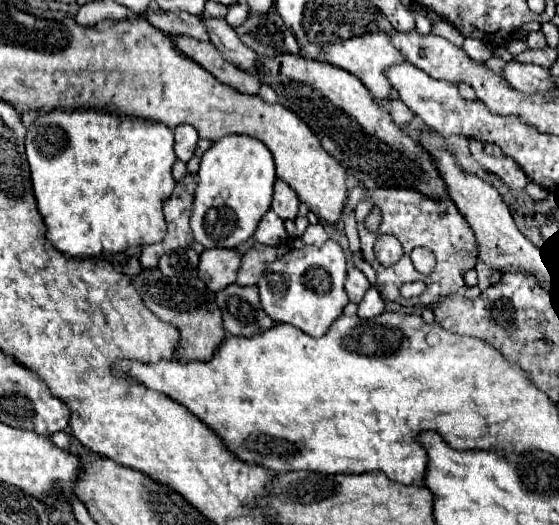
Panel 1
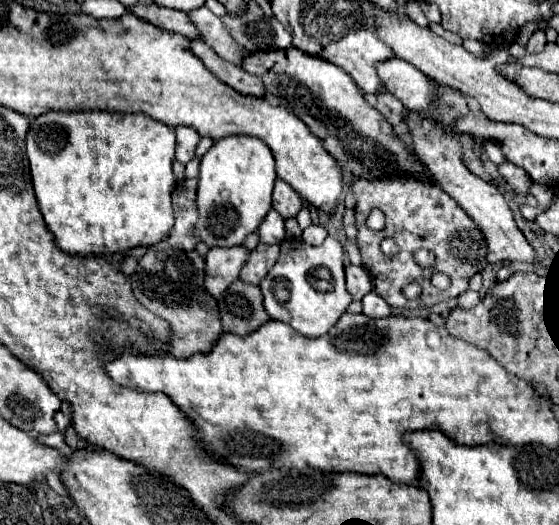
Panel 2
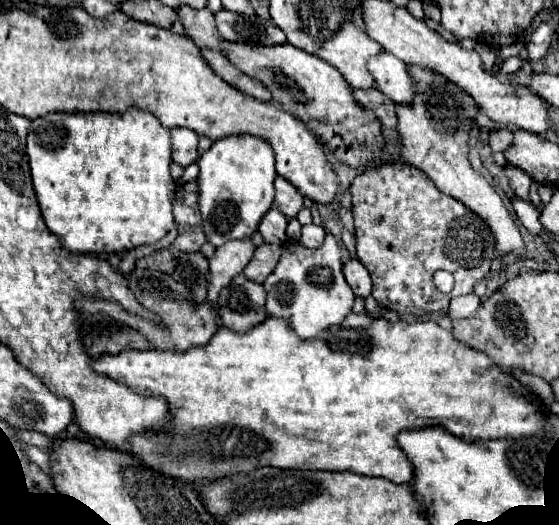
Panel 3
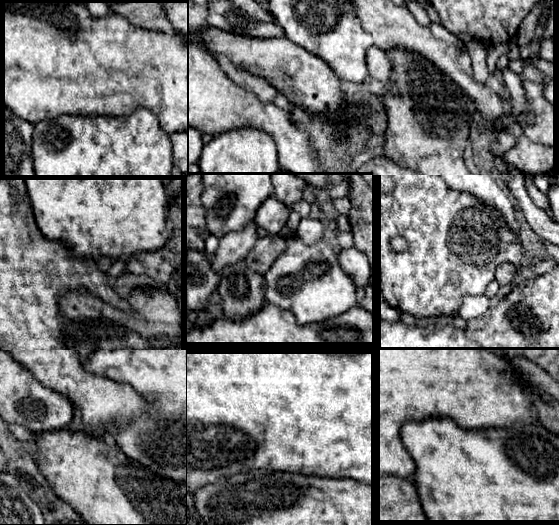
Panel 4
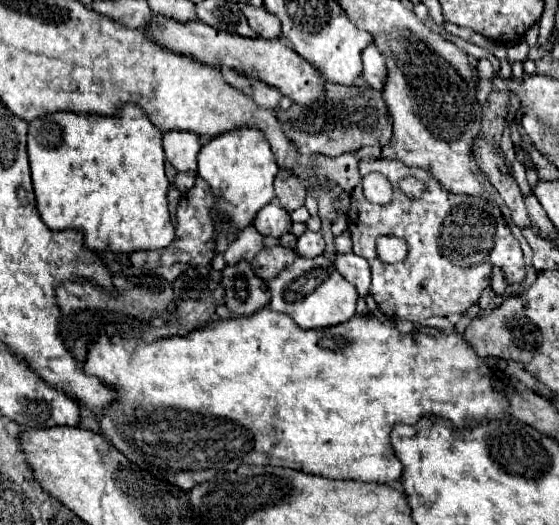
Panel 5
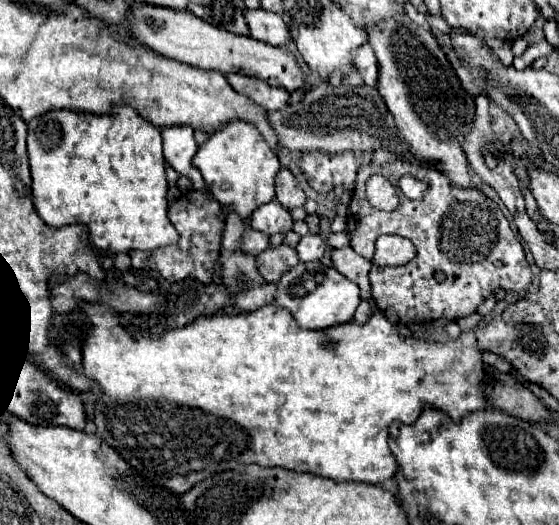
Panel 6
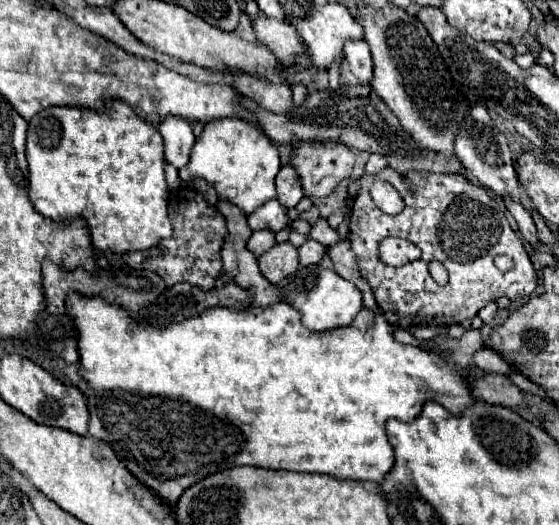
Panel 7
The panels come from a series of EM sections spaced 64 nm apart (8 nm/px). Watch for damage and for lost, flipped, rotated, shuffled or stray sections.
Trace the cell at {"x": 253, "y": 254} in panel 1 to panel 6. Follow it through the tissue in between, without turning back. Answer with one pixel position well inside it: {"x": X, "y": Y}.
{"x": 275, "y": 262}

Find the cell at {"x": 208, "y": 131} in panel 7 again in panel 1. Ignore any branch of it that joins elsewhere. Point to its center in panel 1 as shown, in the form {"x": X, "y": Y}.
{"x": 237, "y": 176}

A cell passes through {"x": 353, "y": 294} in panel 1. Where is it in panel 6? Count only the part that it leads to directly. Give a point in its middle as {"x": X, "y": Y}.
{"x": 345, "y": 261}

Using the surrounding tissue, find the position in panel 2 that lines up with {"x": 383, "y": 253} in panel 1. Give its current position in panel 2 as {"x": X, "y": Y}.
{"x": 383, "y": 253}

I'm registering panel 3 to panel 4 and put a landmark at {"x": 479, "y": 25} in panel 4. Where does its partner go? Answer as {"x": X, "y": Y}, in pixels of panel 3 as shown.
{"x": 486, "y": 26}

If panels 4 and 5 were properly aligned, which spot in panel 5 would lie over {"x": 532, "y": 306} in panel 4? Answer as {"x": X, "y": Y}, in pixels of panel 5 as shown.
{"x": 524, "y": 309}

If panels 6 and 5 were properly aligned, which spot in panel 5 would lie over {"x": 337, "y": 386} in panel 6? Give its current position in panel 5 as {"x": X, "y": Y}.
{"x": 337, "y": 386}

